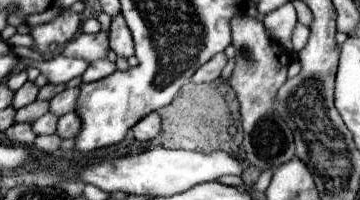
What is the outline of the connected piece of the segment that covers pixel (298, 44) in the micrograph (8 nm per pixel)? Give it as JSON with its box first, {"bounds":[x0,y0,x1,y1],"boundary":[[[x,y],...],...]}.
{"bounds":[291,22,309,52],"boundary":[[[297,22],[297,26],[295,26],[295,32],[293,32],[293,36],[291,36],[293,50],[295,50],[295,52],[299,52],[299,50],[305,46],[307,38],[309,38],[309,28],[307,28],[307,26],[303,26],[301,22]]]}

